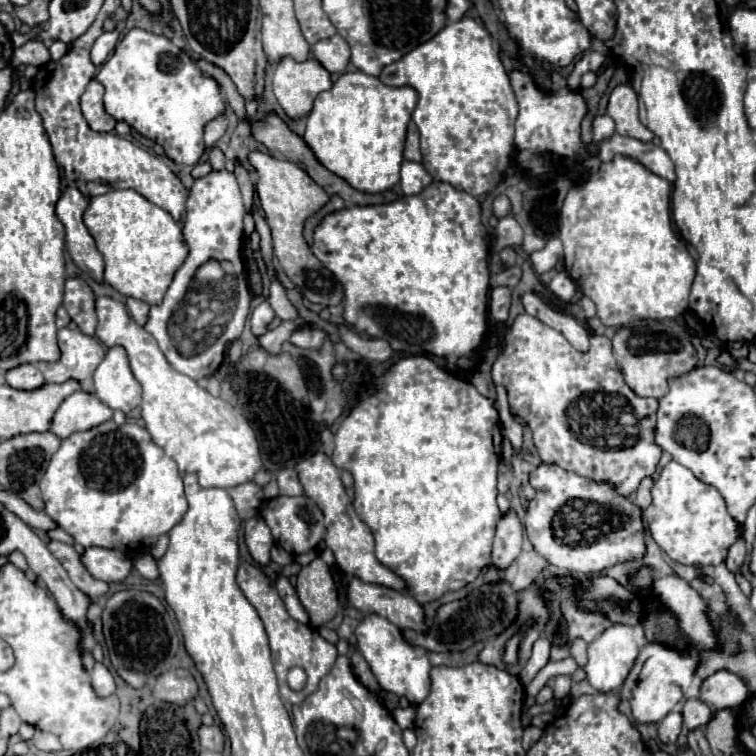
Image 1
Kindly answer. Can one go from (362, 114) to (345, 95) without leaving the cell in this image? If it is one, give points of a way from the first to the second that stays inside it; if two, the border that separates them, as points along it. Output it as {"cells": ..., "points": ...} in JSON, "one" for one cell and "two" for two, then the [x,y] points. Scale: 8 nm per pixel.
{"cells":"one","points":[[359,118]]}

